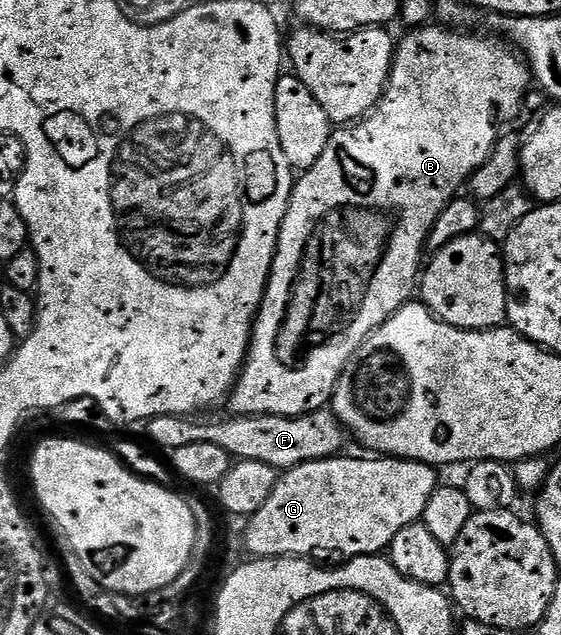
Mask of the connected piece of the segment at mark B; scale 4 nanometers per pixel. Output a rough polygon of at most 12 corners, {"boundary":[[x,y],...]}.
{"boundary":[[400,37],[293,185],[234,417],[332,401],[531,73]]}

